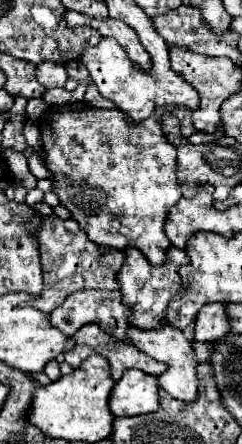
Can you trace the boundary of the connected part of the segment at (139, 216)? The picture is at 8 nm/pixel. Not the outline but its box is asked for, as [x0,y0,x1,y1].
[38,103,182,265]

